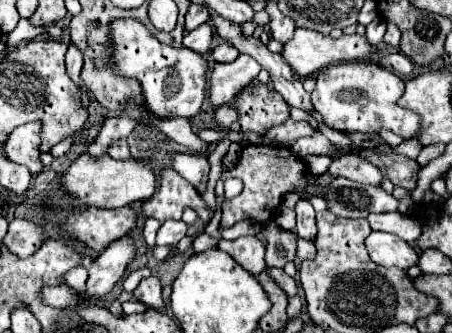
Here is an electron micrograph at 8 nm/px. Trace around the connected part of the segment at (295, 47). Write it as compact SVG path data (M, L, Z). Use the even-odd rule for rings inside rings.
M297 28L295 36L283 44L283 60L293 68L295 74L299 74L301 78L305 76L311 76L315 74L317 70L321 70L323 66L327 64L333 64L333 62L345 62L345 60L361 60L361 58L367 58L371 52L375 50L375 46L371 46L363 36L359 34L353 34L353 36L347 36L343 34L341 38L333 40L331 36L321 36L319 32L313 32L309 28Z

